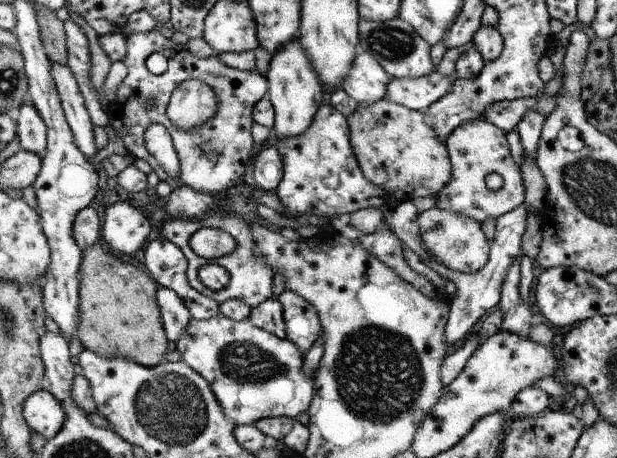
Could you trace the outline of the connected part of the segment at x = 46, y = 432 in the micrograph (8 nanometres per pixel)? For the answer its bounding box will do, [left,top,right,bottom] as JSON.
[24,389,68,441]

